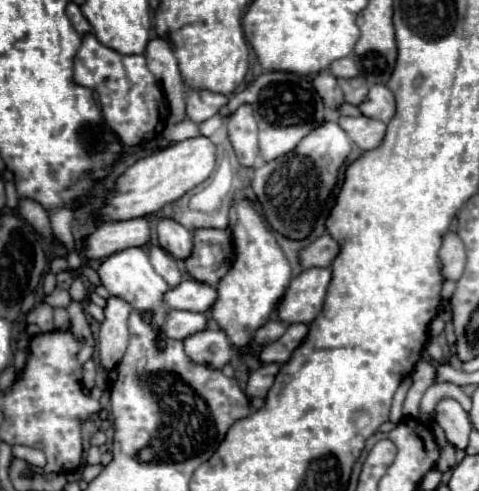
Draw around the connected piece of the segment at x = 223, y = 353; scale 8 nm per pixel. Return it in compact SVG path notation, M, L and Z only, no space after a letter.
M200 330L184 338L184 352L198 364L222 368L230 360L230 340L224 330Z

